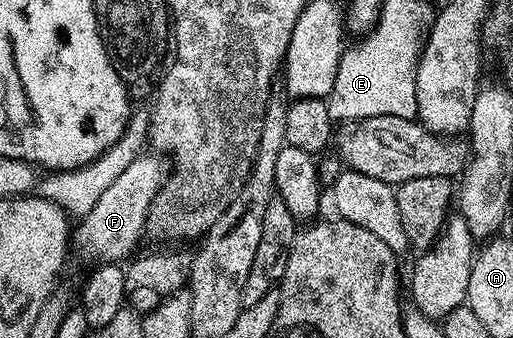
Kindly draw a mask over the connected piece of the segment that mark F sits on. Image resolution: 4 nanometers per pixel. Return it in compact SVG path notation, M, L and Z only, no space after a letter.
M140 154L136 160L131 161L130 165L107 186L102 197L95 202L94 209L75 224L75 246L77 243L90 258L100 259L96 261L101 264L116 265L121 262L119 259L127 260L137 250L135 247L140 235L142 239L145 234L148 210L166 178L166 163L164 167L163 161L160 160L163 158L159 154L151 154Z

